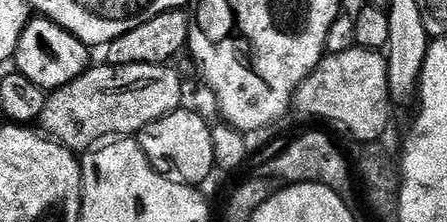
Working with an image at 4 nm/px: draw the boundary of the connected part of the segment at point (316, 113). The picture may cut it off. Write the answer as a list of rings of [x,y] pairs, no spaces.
[[[354,48],[322,58],[317,66],[297,89],[296,109],[313,118],[326,118],[346,126],[361,144],[373,144],[385,134],[389,126],[389,77],[386,55],[376,50]]]

